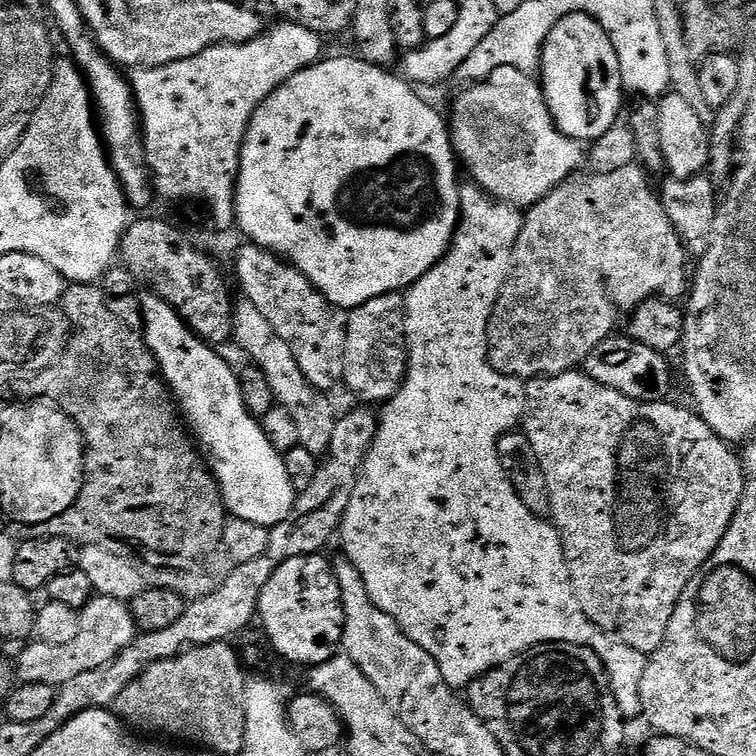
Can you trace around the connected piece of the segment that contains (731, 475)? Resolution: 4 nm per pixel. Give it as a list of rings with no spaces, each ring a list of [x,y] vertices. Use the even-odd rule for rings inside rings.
[[[580,370],[529,380],[526,391],[528,397],[524,407],[522,431],[534,448],[538,466],[541,467],[541,476],[549,492],[550,520],[556,531],[560,533],[560,540],[564,544],[564,557],[568,563],[570,582],[582,614],[621,648],[627,648],[629,652],[645,654],[657,652],[666,638],[666,630],[670,626],[670,618],[678,602],[685,592],[689,591],[690,585],[697,579],[701,569],[707,565],[718,542],[722,542],[738,510],[740,499],[744,496],[744,469],[737,453],[735,456],[732,453],[735,451],[716,436],[714,430],[710,430],[710,426],[706,426],[706,422],[700,419],[695,411],[687,412],[684,408],[675,408],[672,402],[643,404],[631,400],[618,394],[616,390],[610,390],[594,382]]]

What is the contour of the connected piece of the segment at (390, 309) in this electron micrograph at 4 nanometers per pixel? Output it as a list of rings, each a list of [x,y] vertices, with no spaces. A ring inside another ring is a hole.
[[[391,292],[351,309],[346,316],[346,354],[343,383],[368,406],[380,406],[393,400],[408,373],[408,350],[404,338],[404,297]]]

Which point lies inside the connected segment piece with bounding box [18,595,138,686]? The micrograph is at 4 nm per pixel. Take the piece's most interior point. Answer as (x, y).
(106, 626)

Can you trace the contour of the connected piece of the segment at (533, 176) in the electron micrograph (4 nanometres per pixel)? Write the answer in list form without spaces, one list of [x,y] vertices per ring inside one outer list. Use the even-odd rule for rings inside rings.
[[[502,66],[494,70],[487,80],[473,83],[452,104],[450,116],[450,137],[457,161],[472,175],[471,183],[493,200],[511,205],[517,210],[527,210],[537,204],[546,194],[550,194],[563,180],[577,171],[580,163],[585,163],[586,148],[579,140],[571,140],[556,129],[552,121],[552,111],[544,97],[543,87],[531,80],[523,68]]]

